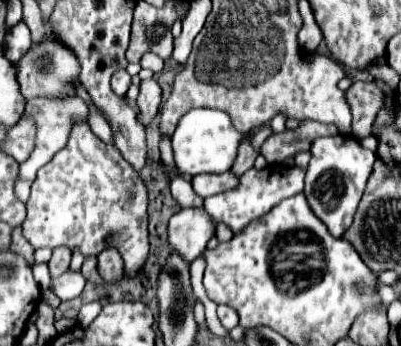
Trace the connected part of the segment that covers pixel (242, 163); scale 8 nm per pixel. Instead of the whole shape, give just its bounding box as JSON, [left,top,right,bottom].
[233,140,257,176]

